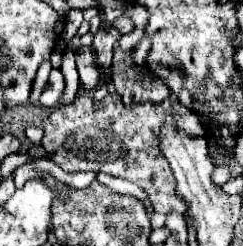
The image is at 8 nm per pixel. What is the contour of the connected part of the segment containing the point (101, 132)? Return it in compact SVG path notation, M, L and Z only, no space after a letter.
M78 94L70 104L56 108L48 116L48 120L44 120L42 148L46 150L46 156L66 172L80 172L80 170L100 172L102 170L110 176L118 176L140 186L148 194L154 212L184 214L186 204L174 194L176 182L158 146L160 126L166 114L170 112L176 112L176 124L182 130L194 136L204 136L206 130L204 130L202 118L196 112L192 114L192 110L186 110L174 94L170 94L160 104L148 102L134 108L124 108L116 94L112 96L108 94L104 102L96 102L86 94Z

